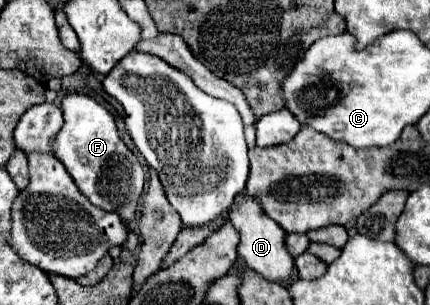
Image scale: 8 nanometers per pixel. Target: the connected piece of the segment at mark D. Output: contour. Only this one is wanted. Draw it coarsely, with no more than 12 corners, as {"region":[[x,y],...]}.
{"region":[[236,196],[230,222],[238,256],[268,282],[286,284],[294,258],[286,232],[256,200]]}

